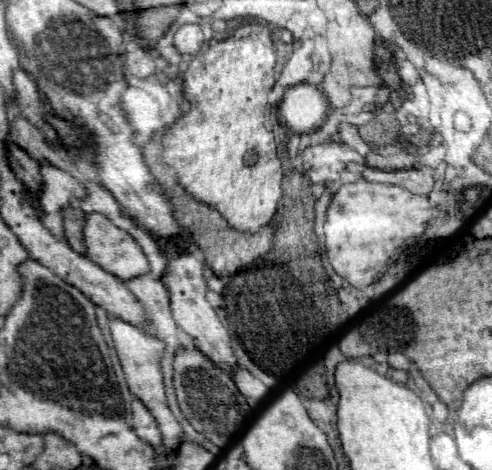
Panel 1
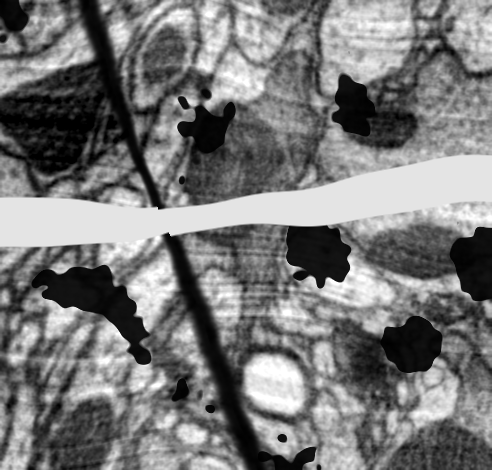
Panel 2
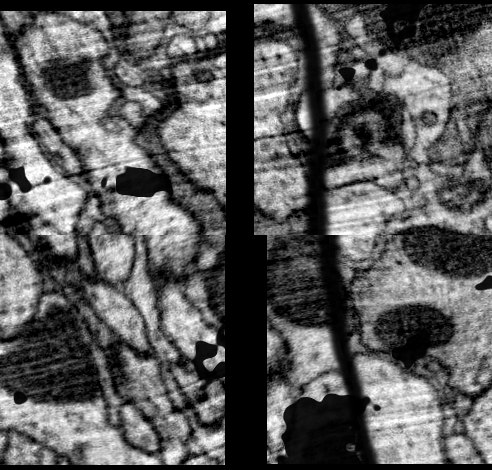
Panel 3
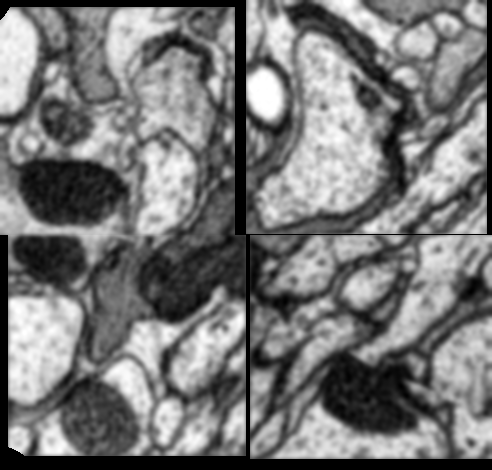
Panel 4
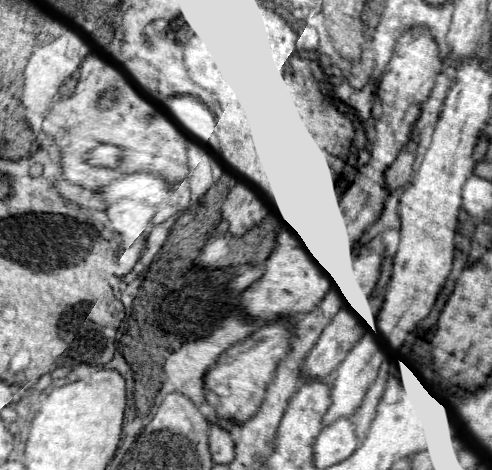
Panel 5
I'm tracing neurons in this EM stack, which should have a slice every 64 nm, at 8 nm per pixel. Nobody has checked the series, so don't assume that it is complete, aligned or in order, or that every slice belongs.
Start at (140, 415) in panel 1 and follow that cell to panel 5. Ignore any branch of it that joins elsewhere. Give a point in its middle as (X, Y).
(334, 442)

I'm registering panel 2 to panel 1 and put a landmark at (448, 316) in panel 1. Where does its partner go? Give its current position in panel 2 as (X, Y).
(447, 130)

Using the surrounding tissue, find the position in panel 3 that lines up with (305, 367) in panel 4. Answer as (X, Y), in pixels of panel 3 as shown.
(114, 363)

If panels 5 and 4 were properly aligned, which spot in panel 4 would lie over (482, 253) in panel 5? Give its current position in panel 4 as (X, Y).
(483, 319)

